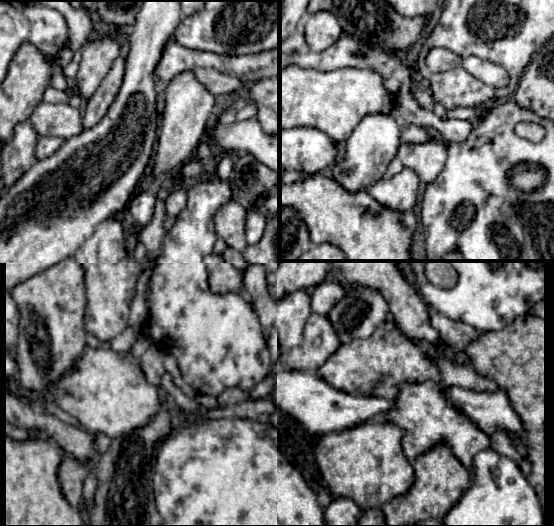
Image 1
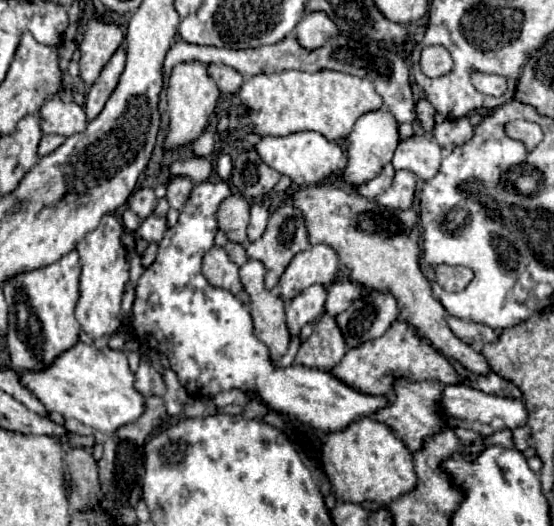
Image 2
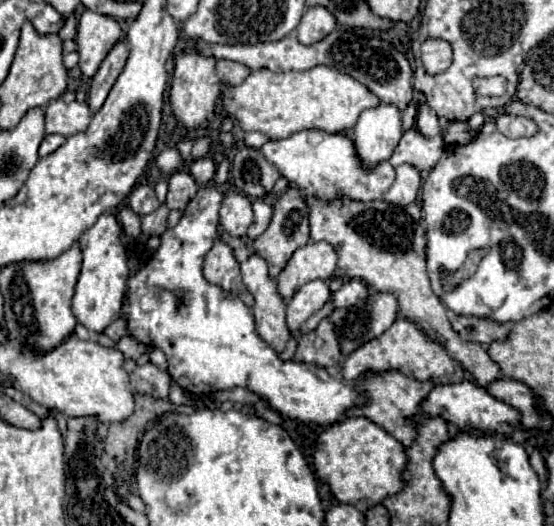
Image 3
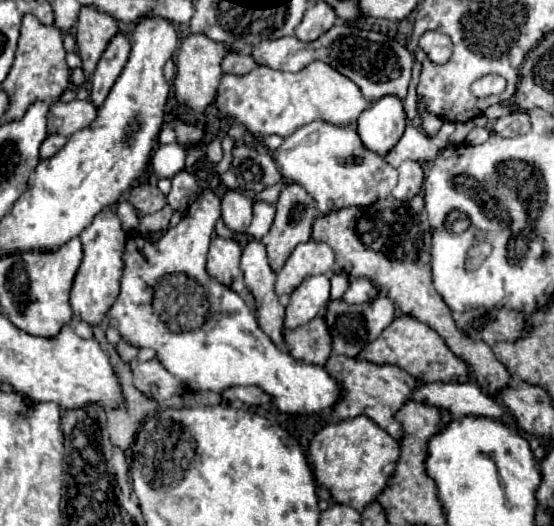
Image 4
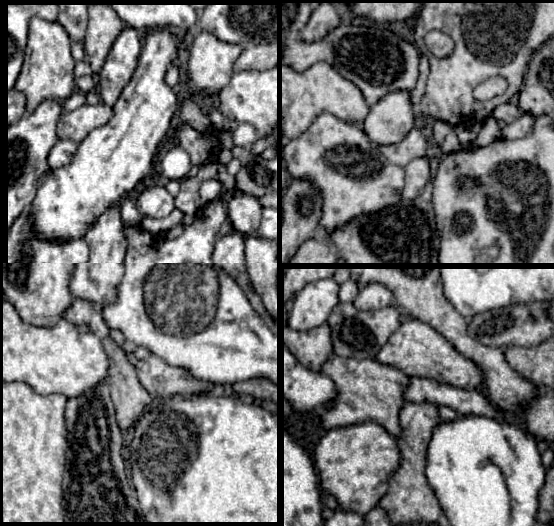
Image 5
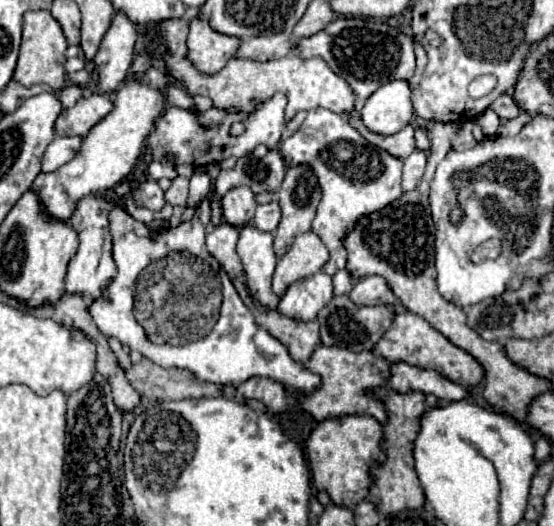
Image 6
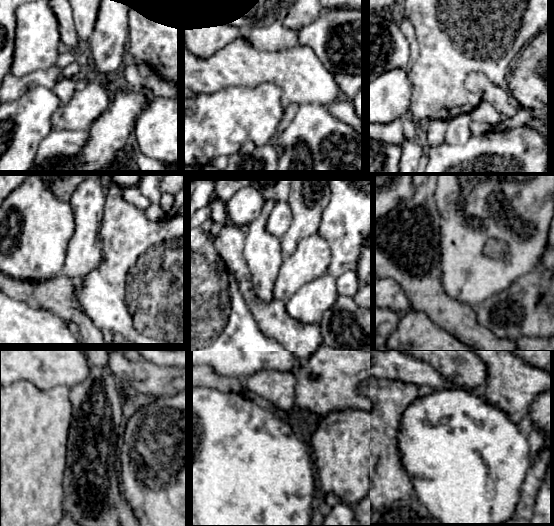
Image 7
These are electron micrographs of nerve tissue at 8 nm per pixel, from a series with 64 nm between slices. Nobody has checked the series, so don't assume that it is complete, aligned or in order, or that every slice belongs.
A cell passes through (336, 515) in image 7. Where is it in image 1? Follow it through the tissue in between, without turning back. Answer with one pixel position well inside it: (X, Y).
(343, 517)

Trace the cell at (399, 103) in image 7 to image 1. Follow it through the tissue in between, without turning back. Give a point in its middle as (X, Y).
(375, 142)

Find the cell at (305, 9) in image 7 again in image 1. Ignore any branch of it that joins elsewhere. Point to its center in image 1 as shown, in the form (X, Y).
(322, 28)

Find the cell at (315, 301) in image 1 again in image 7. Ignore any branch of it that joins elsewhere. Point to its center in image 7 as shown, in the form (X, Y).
(384, 292)

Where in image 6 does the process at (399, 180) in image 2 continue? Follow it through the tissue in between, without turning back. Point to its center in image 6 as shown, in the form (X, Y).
(414, 169)

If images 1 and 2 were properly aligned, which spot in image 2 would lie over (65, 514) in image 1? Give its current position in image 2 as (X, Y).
(60, 516)

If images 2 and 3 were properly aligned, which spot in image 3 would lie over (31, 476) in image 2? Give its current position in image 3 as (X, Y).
(31, 476)

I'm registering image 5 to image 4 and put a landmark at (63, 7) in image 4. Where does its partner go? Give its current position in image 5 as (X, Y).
(70, 12)

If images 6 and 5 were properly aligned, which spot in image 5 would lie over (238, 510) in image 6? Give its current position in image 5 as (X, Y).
(241, 506)

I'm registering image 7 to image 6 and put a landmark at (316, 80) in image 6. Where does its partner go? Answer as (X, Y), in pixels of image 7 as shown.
(307, 74)

